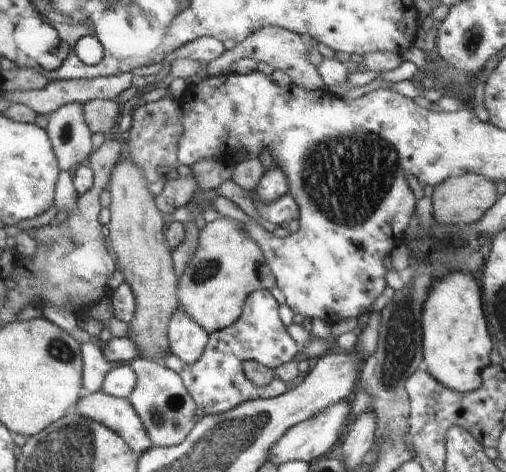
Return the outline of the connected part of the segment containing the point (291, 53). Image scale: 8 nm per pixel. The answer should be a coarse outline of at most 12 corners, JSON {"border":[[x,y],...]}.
{"border":[[266,25],[207,64],[229,73],[240,58],[286,72],[309,91],[325,85],[306,58],[302,36]]}

